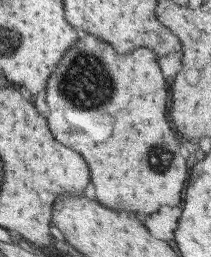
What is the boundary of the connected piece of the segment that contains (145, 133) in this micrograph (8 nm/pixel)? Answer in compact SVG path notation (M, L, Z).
M87 34L67 50L48 82L45 101L50 108L49 130L57 142L77 150L87 160L97 202L113 210L141 214L179 204L187 180L187 164L181 154L181 144L167 120L169 86L151 50L139 48L119 56L107 42Z

